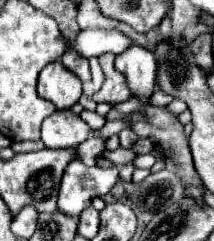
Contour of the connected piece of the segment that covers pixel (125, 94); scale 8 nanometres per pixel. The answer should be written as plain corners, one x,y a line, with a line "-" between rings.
104,53
98,57
100,61
100,67
104,71
104,85
98,93
92,95
92,99
96,103
120,103
120,101
126,101
132,97
132,93
128,91
128,85
124,83
124,75
120,75
119,71
116,71
114,65
115,55
112,53

